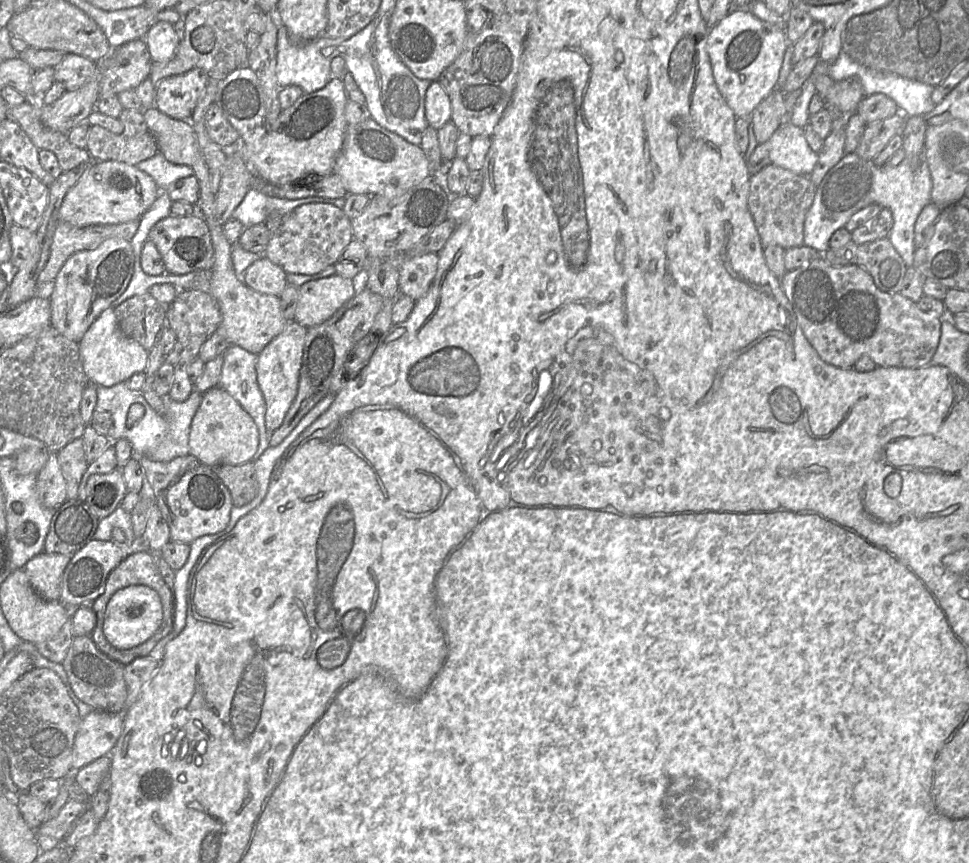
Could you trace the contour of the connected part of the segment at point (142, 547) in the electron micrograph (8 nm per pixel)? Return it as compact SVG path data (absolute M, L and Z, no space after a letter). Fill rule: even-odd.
M136 538L131 544L117 544L113 541L92 539L76 552L66 566L61 584L60 601L64 605L89 605L105 590L109 574L128 555L138 552L150 552L143 538Z

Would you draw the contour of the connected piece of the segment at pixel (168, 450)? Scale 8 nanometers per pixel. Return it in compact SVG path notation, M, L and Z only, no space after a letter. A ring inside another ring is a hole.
M194 389L187 400L177 402L170 395L162 396L165 407L164 418L169 431L164 440L149 452L149 458L157 462L169 462L177 457L189 455L189 435L192 420L201 404L201 396Z

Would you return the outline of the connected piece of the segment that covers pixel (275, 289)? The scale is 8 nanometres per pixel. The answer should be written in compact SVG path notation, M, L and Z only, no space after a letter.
M262 255L244 272L243 281L252 290L280 297L287 285L287 273Z

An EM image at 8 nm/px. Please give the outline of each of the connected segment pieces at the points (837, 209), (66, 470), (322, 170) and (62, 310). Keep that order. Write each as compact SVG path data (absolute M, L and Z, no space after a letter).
M925 148L922 161L905 157L897 166L876 166L872 160L864 160L855 152L847 153L827 172L816 189L804 222L803 244L825 253L830 248L833 233L845 227L857 211L875 203L891 210L893 226L888 238L906 266L911 267L916 251L915 223L924 206L931 201L931 191L932 179L925 160Z
M75 439L59 450L57 459L66 481L67 499L78 500L78 488L89 465L83 439Z
M332 78L326 86L320 90L317 90L312 93L303 93L296 101L295 103L290 106L289 108L285 110L281 110L278 118L276 121L270 126L270 129L267 131L266 135L263 137L263 147L261 151L251 156L250 159L248 159L247 165L248 165L248 171L256 173L262 180L265 182L275 185L275 186L295 186L295 183L298 183L299 181L302 181L306 179L309 176L314 176L314 178L311 181L315 181L316 178L323 177L329 174L334 173L334 165L335 161L337 159L338 154L340 153L344 138L347 131L347 121L345 118L345 106L347 103L348 97L347 93L345 91L345 86L341 78Z
M109 238L93 250L72 255L62 266L55 278L55 288L50 297L50 325L59 333L74 342L80 342L98 316L121 296L128 287L134 272L134 252L130 241Z

